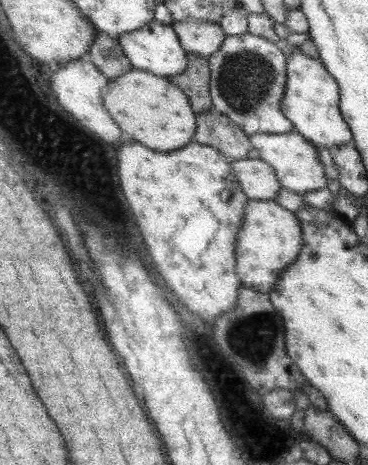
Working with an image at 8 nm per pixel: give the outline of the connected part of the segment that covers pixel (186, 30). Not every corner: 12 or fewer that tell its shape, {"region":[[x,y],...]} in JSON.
{"region":[[203,19],[172,22],[188,53],[209,58],[223,47],[224,28]]}

